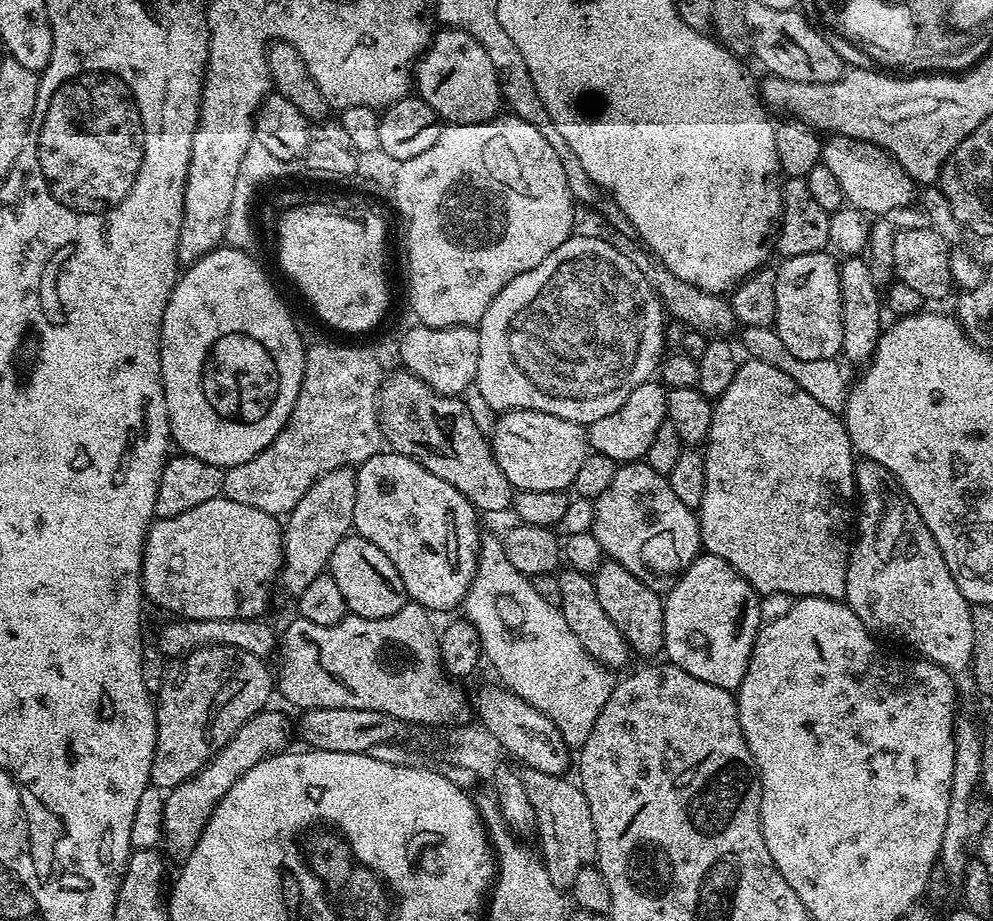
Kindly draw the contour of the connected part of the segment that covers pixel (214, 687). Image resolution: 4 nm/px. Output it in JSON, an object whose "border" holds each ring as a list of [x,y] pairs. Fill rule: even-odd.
{"border":[[[206,645],[204,648],[196,648],[189,652],[179,661],[180,664],[168,677],[164,680],[164,685],[160,688],[160,700],[155,701],[154,707],[156,709],[156,753],[152,759],[150,766],[150,784],[153,788],[161,790],[171,790],[177,788],[182,782],[186,782],[196,772],[201,772],[209,762],[212,761],[218,753],[226,746],[226,742],[230,742],[230,738],[234,738],[234,734],[242,725],[250,718],[257,716],[259,712],[265,711],[269,707],[268,699],[271,698],[272,692],[274,696],[274,672],[271,667],[267,668],[265,661],[254,654],[247,653],[246,650],[236,649],[230,645]]]}

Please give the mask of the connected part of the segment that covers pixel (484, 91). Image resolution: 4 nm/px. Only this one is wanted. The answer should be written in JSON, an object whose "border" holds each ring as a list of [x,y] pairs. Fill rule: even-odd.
{"border":[[[449,27],[440,31],[433,35],[424,55],[414,65],[414,88],[420,99],[440,115],[441,121],[448,124],[485,124],[488,120],[497,119],[501,111],[499,108],[502,108],[502,97],[494,62],[490,62],[486,50],[482,50],[482,46],[478,46],[470,34]]]}

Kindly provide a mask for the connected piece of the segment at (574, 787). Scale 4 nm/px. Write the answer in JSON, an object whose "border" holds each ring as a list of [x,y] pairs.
{"border":[[[524,768],[523,780],[527,797],[536,811],[535,835],[540,836],[539,855],[544,861],[550,882],[561,890],[571,889],[579,871],[589,867],[596,859],[596,835],[590,818],[590,806],[579,783],[568,781],[564,776],[542,774],[533,768]]]}

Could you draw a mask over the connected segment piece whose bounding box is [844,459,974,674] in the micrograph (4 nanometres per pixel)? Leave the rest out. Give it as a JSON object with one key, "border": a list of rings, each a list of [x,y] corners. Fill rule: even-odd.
{"border":[[[861,459],[857,463],[856,495],[858,497],[858,515],[854,520],[854,539],[851,541],[848,553],[846,590],[844,591],[844,600],[850,606],[850,610],[854,610],[854,614],[858,614],[858,618],[868,627],[869,632],[877,637],[889,636],[892,640],[901,640],[902,643],[909,644],[913,648],[909,648],[913,653],[919,654],[923,659],[934,662],[938,666],[942,666],[947,672],[959,674],[963,668],[965,671],[971,665],[972,651],[974,650],[974,630],[970,623],[972,604],[964,597],[962,590],[958,590],[958,582],[954,582],[954,574],[950,574],[950,570],[946,566],[946,558],[942,558],[942,550],[938,546],[938,542],[934,542],[934,534],[930,534],[926,522],[922,522],[922,514],[918,514],[914,502],[900,491],[899,487],[894,483],[892,475],[873,460]]]}

